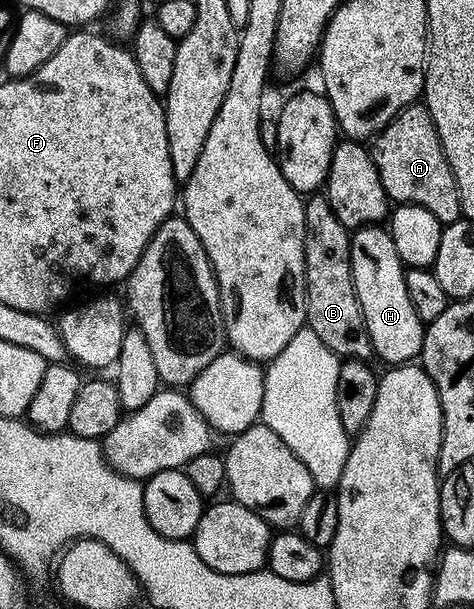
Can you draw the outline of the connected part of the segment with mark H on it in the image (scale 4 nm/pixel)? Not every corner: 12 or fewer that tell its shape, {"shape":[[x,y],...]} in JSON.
{"shape":[[357,228],[352,281],[375,359],[415,361],[426,324],[391,231]]}

